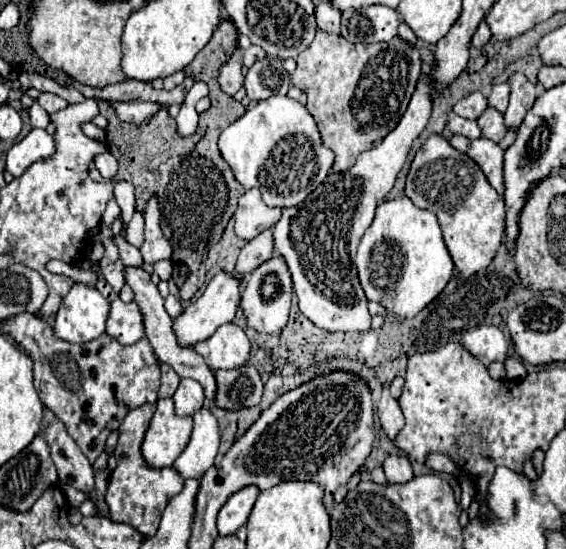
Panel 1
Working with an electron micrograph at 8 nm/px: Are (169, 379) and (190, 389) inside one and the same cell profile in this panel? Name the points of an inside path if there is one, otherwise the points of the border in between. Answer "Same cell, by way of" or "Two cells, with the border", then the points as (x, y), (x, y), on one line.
Two cells, with the border (173, 398), (175, 391), (177, 391), (177, 387), (179, 387), (180, 378)

